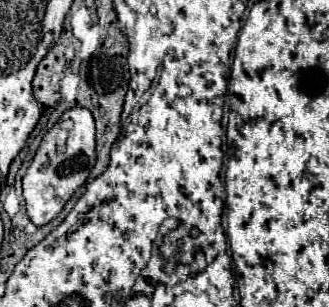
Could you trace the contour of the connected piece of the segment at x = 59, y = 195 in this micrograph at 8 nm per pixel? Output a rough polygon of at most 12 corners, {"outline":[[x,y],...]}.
{"outline":[[65,110],[43,138],[23,198],[49,224],[95,164],[93,114]]}

